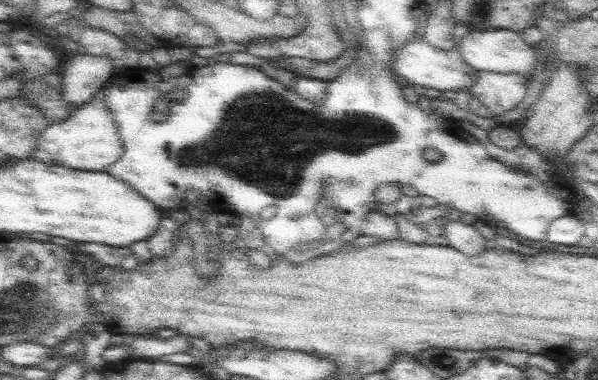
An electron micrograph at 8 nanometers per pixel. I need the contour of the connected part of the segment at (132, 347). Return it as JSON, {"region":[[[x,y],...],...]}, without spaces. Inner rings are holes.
{"region":[[[178,334],[172,338],[156,338],[153,336],[136,336],[132,338],[126,337],[127,347],[129,347],[130,355],[127,359],[154,360],[163,355],[171,355],[171,353],[192,352],[192,345],[189,336]]]}

